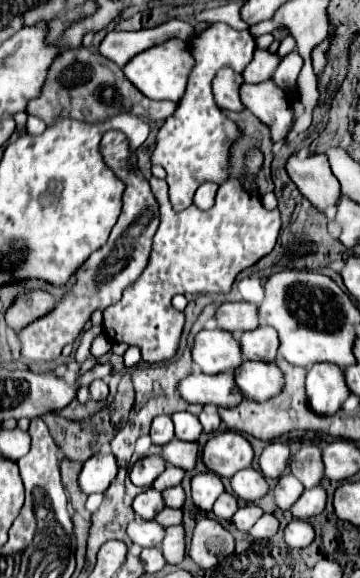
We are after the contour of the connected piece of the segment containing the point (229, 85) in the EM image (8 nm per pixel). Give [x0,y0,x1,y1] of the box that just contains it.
[212,67,244,111]

